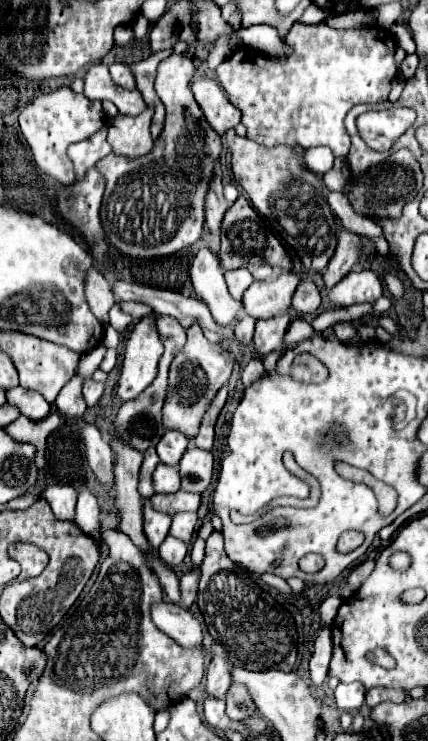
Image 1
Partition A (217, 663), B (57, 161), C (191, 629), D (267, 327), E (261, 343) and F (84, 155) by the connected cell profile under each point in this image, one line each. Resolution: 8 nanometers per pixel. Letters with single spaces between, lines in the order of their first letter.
A
B
C
D E
F

